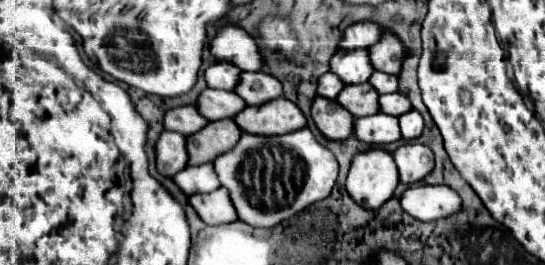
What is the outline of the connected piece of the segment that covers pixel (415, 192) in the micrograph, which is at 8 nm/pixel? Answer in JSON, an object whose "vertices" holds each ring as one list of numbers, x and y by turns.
{"vertices":[[444,184,410,186,404,192,400,204,410,216,414,216,416,220,422,220,422,222,448,218,462,210,462,198,458,196,458,192]]}

